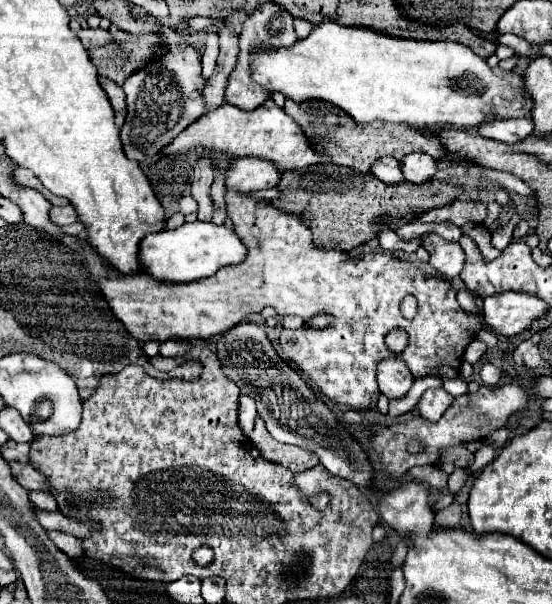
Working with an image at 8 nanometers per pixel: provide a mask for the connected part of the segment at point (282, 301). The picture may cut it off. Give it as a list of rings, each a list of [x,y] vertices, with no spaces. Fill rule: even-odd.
[[[227,191],[225,201],[235,233],[249,247],[245,263],[223,267],[209,279],[177,285],[157,283],[143,273],[99,281],[109,307],[133,337],[139,341],[151,337],[161,341],[173,337],[209,339],[235,327],[245,315],[259,313],[263,307],[277,309],[281,317],[299,315],[303,319],[325,311],[335,315],[331,327],[323,331],[311,331],[307,327],[283,329],[279,342],[285,361],[295,365],[311,387],[333,403],[353,409],[371,409],[377,405],[377,365],[381,359],[393,355],[383,345],[383,337],[395,327],[409,333],[409,347],[401,353],[401,359],[415,379],[425,375],[459,375],[463,351],[471,341],[471,333],[481,329],[481,321],[471,319],[457,305],[455,291],[447,279],[429,277],[413,263],[393,259],[385,253],[349,257],[335,249],[315,247],[309,227],[297,215],[285,215],[269,207],[267,201],[255,201],[233,191]],[[407,293],[419,301],[419,313],[411,321],[399,311],[399,303]]]

